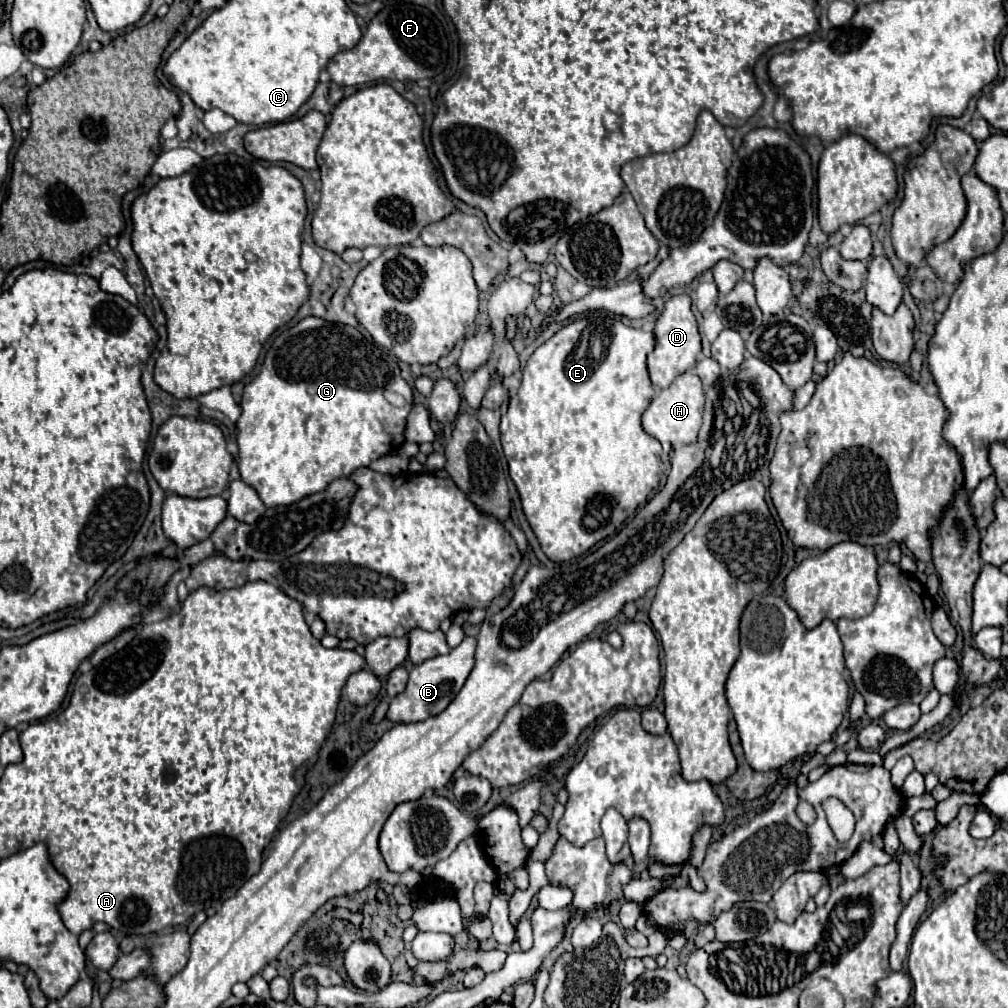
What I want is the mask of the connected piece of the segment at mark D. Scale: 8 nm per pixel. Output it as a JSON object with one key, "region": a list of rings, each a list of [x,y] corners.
{"region":[[[689,294],[673,296],[665,304],[665,310],[657,318],[657,324],[655,324],[655,336],[657,336],[657,346],[651,352],[647,366],[649,366],[653,386],[667,388],[679,374],[693,370],[697,364],[697,356],[701,354],[701,336],[699,336],[697,320],[691,312],[691,296]]]}

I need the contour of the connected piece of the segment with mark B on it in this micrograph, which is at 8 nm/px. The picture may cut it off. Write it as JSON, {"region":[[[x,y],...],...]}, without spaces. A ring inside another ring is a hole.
{"region":[[[465,636],[463,642],[457,648],[453,648],[449,654],[435,656],[435,658],[425,660],[423,664],[415,666],[411,670],[411,674],[409,674],[409,682],[407,682],[405,692],[391,700],[387,718],[391,722],[399,722],[399,720],[427,720],[427,716],[435,716],[435,714],[443,712],[443,708],[447,708],[447,704],[457,696],[457,692],[465,684],[469,672],[473,670],[475,648],[477,648],[477,640],[473,636]]]}

